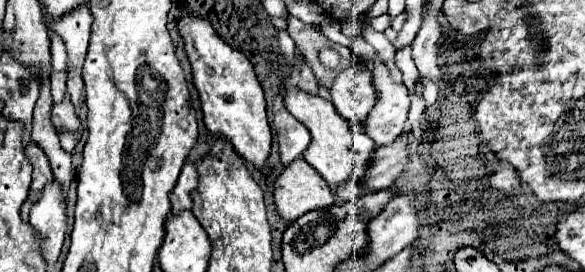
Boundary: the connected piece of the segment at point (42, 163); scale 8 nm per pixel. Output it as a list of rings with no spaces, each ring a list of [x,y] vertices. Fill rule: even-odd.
[[[33,141],[25,147],[27,155],[31,157],[31,165],[33,165],[33,181],[31,181],[31,191],[29,191],[29,197],[27,201],[23,203],[21,207],[21,219],[27,221],[29,219],[29,211],[31,207],[39,201],[39,197],[43,195],[43,187],[45,183],[49,183],[53,179],[53,173],[51,173],[51,165],[47,161],[47,155],[43,155],[43,149],[39,149],[39,145],[35,145]]]

